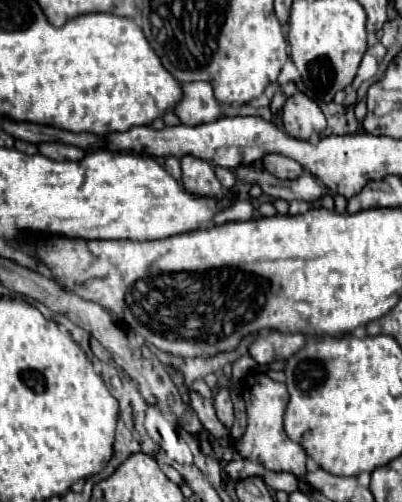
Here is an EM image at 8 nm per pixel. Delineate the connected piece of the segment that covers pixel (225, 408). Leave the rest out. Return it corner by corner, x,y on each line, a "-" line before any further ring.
219,389
219,393
213,399
213,407
217,411
219,421
225,427
231,427
233,425
233,403
231,403
231,397
229,397
229,389

